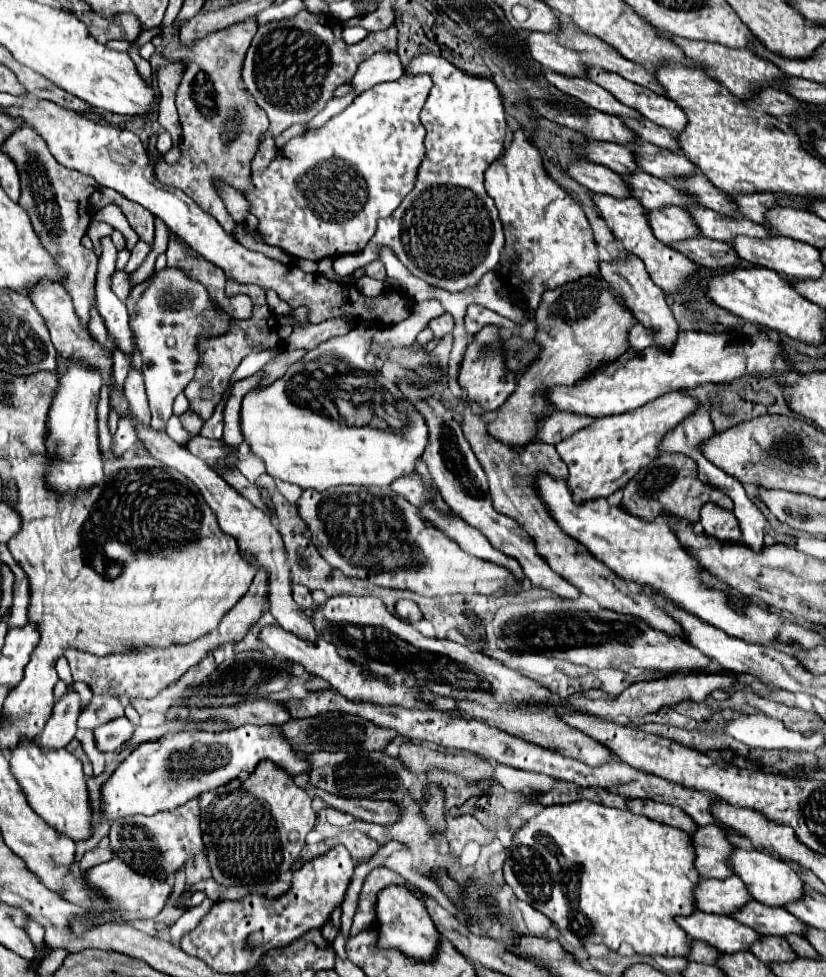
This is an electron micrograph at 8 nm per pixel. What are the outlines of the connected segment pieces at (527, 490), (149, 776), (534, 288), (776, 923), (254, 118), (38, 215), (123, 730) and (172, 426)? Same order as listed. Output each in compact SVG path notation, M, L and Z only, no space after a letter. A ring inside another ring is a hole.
M463 400L461 404L463 404L463 412L461 412L463 422L461 422L461 428L463 428L463 434L465 434L467 442L471 444L471 450L475 452L477 460L481 462L481 466L483 466L487 478L489 478L489 492L491 492L491 498L493 498L493 508L497 512L507 514L509 518L517 520L529 532L529 536L537 542L537 552L547 560L547 564L561 578L565 578L575 588L579 588L583 594L595 598L603 608L643 618L645 622L649 622L657 630L681 636L679 624L669 614L659 610L651 602L651 598L647 598L645 594L637 592L637 588L631 586L629 582L625 582L623 578L617 578L617 574L613 574L603 562L595 560L583 544L579 544L577 540L567 536L555 524L555 520L549 516L547 508L541 504L541 500L533 492L531 482L533 482L533 476L539 470L549 472L555 478L567 478L567 466L565 466L565 462L561 462L561 456L557 454L555 446L545 444L545 442L531 442L531 444L525 444L523 448L505 446L503 442L497 442L495 438L489 438L485 418L481 414L471 412L469 402Z
M239 726L225 732L203 732L203 730L185 730L177 734L165 734L161 740L155 742L141 742L111 774L111 778L101 788L101 816L109 822L133 814L157 814L165 810L179 808L191 798L197 798L199 794L207 790L215 790L233 778L239 778L247 772L253 772L255 766L261 760L271 760L279 764L283 770L287 770L291 776L305 772L307 766L307 754L293 752L289 742L281 736L279 726Z
M517 128L513 132L511 144L505 148L505 154L501 154L501 158L497 158L497 162L493 162L493 166L489 166L489 170L485 172L485 190L495 200L499 218L505 228L505 254L501 256L501 274L509 284L513 278L513 282L519 282L523 286L525 290L523 302L529 310L537 308L541 294L545 290L571 282L571 280L579 280L581 276L597 274L599 256L597 256L597 248L593 242L593 232L589 228L589 222L581 206L547 174L543 166L543 156L539 148L529 140L525 128ZM515 252L519 256L519 262L513 268L509 268L507 262L513 258Z
M755 900L749 902L749 906L741 908L737 914L733 914L733 918L757 930L763 936L767 934L769 936L785 936L785 934L805 936L805 930L809 930L805 922L801 922L799 918L793 918L793 914L789 914L785 908L769 908Z
M247 18L231 28L209 34L193 48L181 48L179 44L171 44L163 48L163 54L177 62L189 62L183 74L183 80L177 88L177 112L179 122L183 126L183 142L181 142L181 160L173 166L165 164L163 158L157 164L157 180L165 186L175 186L183 190L191 200L197 202L201 210L210 215L227 230L231 236L235 234L235 220L227 212L223 198L219 196L219 188L215 186L215 178L221 178L225 184L233 186L243 196L253 190L251 182L251 160L257 154L259 134L263 134L269 126L267 114L255 104L253 96L247 92L241 80L241 64L245 52L257 32L257 20Z
M21 126L19 130L15 130L13 136L9 136L9 140L1 146L1 150L9 154L19 168L19 204L29 214L33 230L41 238L45 250L49 250L51 258L63 268L65 276L61 278L61 286L71 294L75 314L79 316L81 324L85 324L89 320L89 308L95 302L97 254L93 250L87 250L81 244L81 238L91 222L89 196L95 192L97 182L93 182L93 178L89 178L87 174L61 166L49 152L41 134L37 134L37 130L33 130L31 126Z
M121 716L115 720L109 720L95 730L95 742L101 752L115 752L119 746L131 740L135 732L135 726L129 718Z
M173 416L173 418L167 422L165 432L167 432L175 442L179 442L179 444L189 442L189 438L191 438L191 436L183 430L183 426L181 426L181 422L179 422L179 418L177 418L177 416Z

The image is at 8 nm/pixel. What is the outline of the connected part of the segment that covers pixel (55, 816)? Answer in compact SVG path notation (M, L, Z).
M21 738L21 746L9 750L9 766L17 784L21 786L29 806L45 818L53 828L61 830L69 838L85 840L91 836L91 810L89 810L89 794L85 786L85 774L81 770L81 760L75 758L65 748L43 750L37 742L29 742L29 738Z

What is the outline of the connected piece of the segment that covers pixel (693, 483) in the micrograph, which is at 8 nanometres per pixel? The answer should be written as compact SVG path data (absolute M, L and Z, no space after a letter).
M669 452L659 454L649 466L645 466L645 470L639 470L637 476L629 484L625 484L623 500L621 500L627 512L643 520L657 520L661 512L669 512L693 524L699 520L699 510L705 502L715 502L727 510L733 508L733 502L729 496L725 496L717 488L711 488L699 482L697 466L691 458L687 458L685 454L669 454Z

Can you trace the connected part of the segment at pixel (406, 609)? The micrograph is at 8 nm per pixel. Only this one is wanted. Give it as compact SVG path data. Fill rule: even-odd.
M399 600L399 604L395 606L395 610L397 610L397 614L403 618L403 620L407 620L407 622L419 622L421 620L421 610L419 610L419 606L415 604L415 602L411 602L411 600Z

